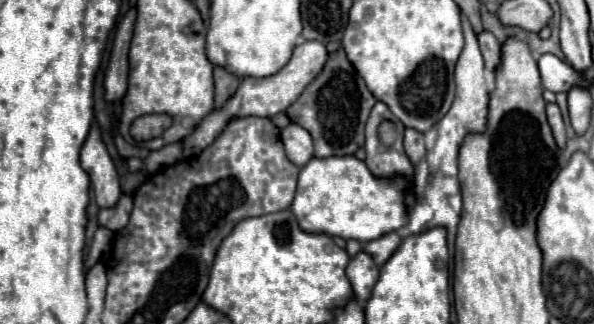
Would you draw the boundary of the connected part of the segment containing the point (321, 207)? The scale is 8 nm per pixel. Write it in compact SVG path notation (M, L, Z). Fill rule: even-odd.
M352 155L326 159L312 157L308 165L300 169L298 187L290 203L290 211L294 211L298 225L306 233L326 233L330 237L342 237L346 241L356 239L368 243L370 239L398 231L408 223L404 205L406 187L412 187L410 179L376 179L368 171L366 163Z

